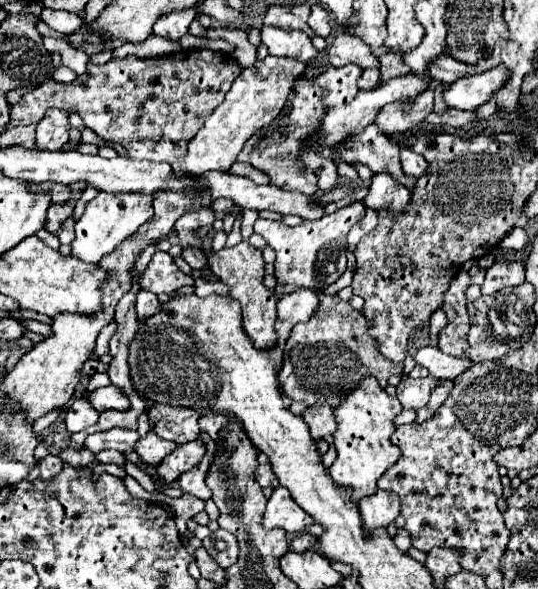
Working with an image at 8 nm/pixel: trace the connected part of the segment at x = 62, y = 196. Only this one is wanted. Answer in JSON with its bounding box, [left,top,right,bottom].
[40,182,72,204]

